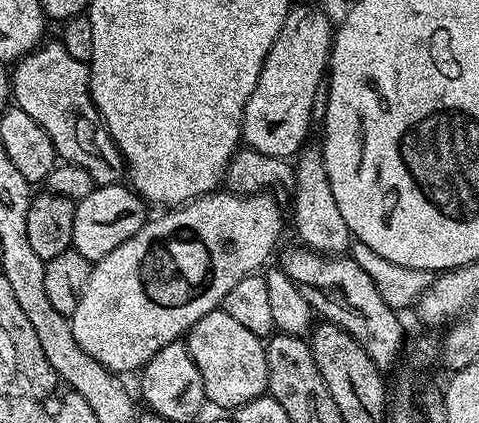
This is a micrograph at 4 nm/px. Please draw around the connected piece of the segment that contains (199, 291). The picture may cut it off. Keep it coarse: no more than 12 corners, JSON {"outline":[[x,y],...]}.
{"outline":[[214,191],[93,265],[75,343],[140,370],[272,255],[269,193]]}

